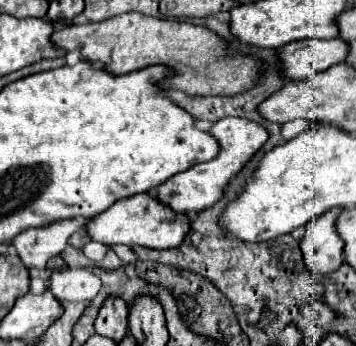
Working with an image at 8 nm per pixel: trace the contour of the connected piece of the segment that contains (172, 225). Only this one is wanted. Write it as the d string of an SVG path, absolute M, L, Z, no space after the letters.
M140 194L128 200L118 200L112 208L104 210L100 216L86 220L86 234L90 240L100 242L104 246L144 246L144 248L176 248L180 240L184 240L184 232L188 232L188 216L172 216L164 204L156 204L152 196Z

